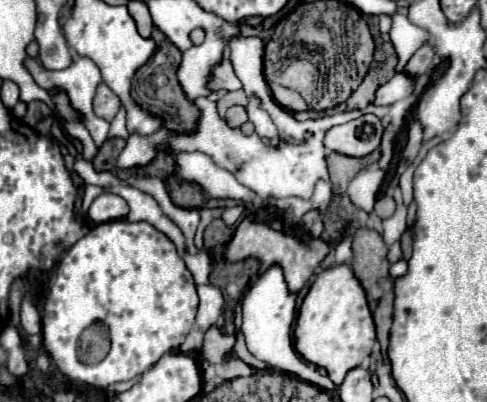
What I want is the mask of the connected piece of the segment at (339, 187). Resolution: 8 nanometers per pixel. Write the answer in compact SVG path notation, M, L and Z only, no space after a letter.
M329 153L327 155L327 165L329 165L329 175L333 183L333 195L335 197L345 197L347 195L347 185L349 181L365 167L377 163L379 153L371 153L367 157L347 157L339 153Z

